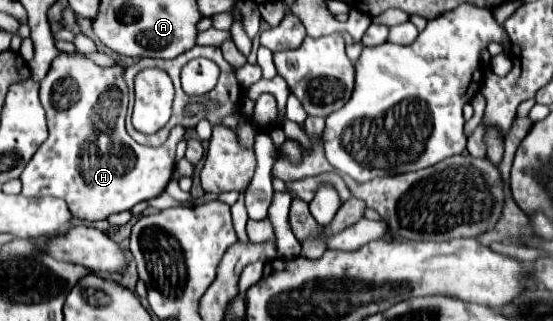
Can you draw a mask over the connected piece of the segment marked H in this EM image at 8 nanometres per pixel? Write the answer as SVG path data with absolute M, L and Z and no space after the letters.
M85 61L85 69L81 69L81 75L87 75L87 79L81 81L81 93L79 87L75 93L63 93L67 85L63 77L69 77L69 73L55 73L53 81L47 77L41 83L39 99L47 113L49 137L21 173L21 195L59 197L67 201L73 217L97 221L153 199L165 189L175 169L175 147L183 139L185 129L173 127L169 139L161 147L145 147L133 141L125 131L125 69L121 65L105 69L93 65L89 71L87 63L89 61Z

